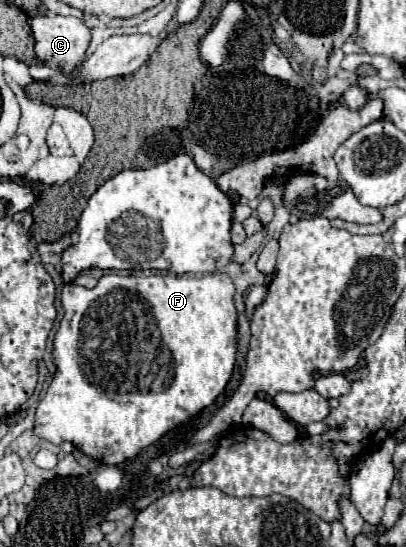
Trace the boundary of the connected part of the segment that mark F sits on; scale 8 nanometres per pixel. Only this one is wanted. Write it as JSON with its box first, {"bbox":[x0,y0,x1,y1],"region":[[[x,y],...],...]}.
{"bbox":[34,270,236,465],"region":[[[151,270],[144,275],[118,275],[118,273],[108,273],[98,279],[94,289],[78,287],[74,283],[64,285],[62,289],[62,307],[64,307],[64,317],[60,321],[60,327],[54,335],[54,365],[56,373],[54,379],[48,387],[46,397],[40,401],[36,409],[36,423],[34,423],[34,433],[54,445],[60,445],[64,441],[70,441],[76,449],[80,449],[84,455],[108,463],[108,465],[118,465],[130,457],[136,457],[140,449],[152,445],[158,441],[166,431],[174,429],[176,425],[188,421],[196,413],[200,413],[204,407],[212,405],[214,399],[224,391],[232,369],[236,363],[236,307],[232,301],[232,279],[226,273],[208,273],[203,275],[176,275],[169,271]]]}

